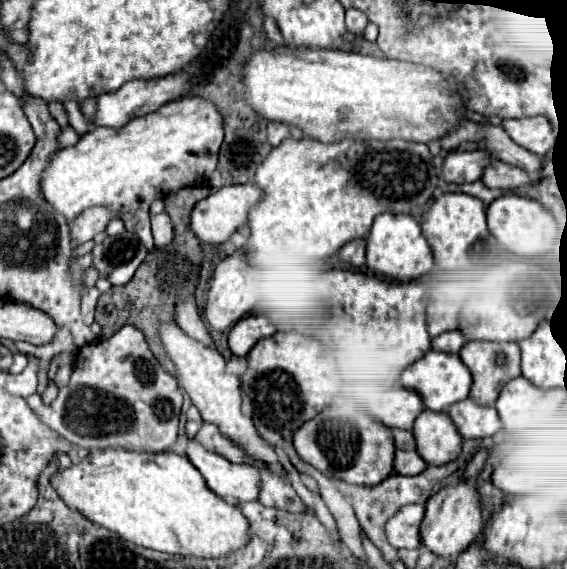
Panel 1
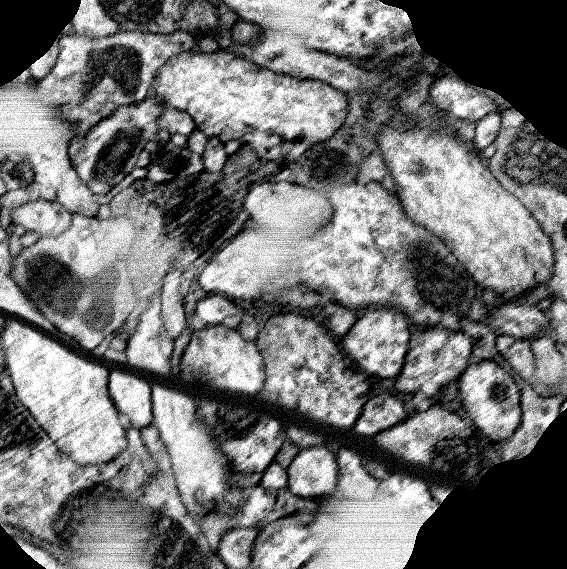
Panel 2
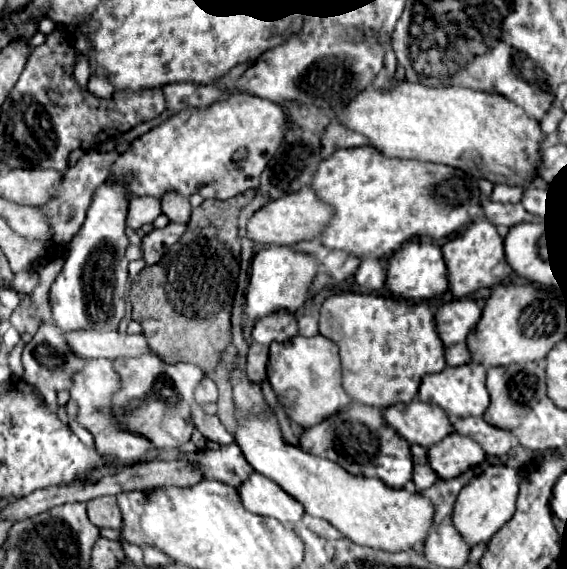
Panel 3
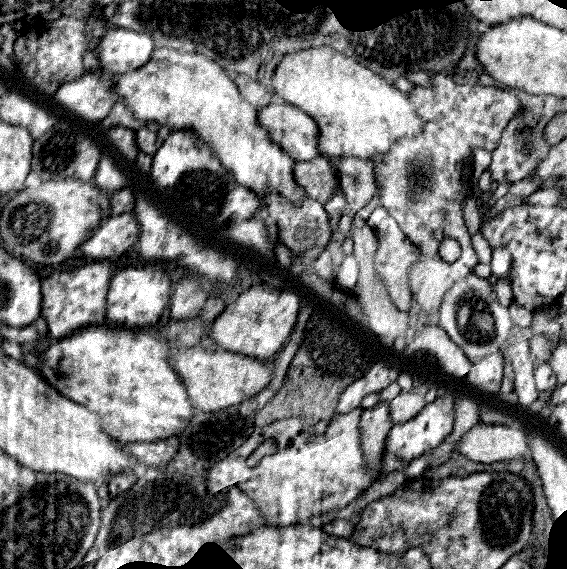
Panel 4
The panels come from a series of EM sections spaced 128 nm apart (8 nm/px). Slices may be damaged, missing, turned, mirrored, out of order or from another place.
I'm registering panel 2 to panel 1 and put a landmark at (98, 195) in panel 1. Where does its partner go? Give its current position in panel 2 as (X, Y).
(183, 102)

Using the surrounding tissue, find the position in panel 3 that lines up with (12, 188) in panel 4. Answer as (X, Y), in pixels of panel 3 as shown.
(557, 350)

